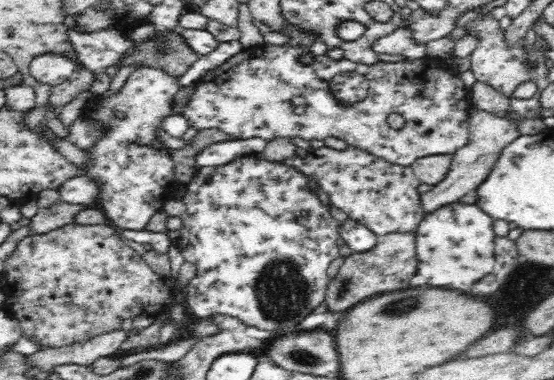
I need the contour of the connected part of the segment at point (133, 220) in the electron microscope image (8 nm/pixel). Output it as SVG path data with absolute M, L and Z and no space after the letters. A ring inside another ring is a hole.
M143 66L135 69L128 76L124 86L117 94L103 99L97 99L97 95L95 95L94 100L89 102L90 107L85 111L87 117L103 121L109 130L93 149L87 151L90 160L82 172L87 172L87 175L91 175L103 183L99 208L105 212L104 215L113 222L114 226L119 226L123 230L143 230L153 215L161 211L165 202L173 198L176 193L179 180L174 173L174 164L168 153L169 149L154 136L154 130L161 127L163 118L175 114L173 96L179 91L176 80L177 78L165 74L162 70ZM115 112L125 112L125 117L119 119L115 116Z

